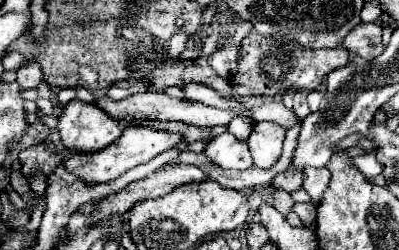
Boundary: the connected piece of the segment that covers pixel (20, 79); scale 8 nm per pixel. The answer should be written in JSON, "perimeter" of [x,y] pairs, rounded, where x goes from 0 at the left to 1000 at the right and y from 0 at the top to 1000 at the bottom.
{"perimeter":[[[73,244],[68,268],[53,268],[43,284],[43,332],[58,348],[58,356],[93,356],[98,332],[108,316],[108,284],[98,268],[93,244]]]}

